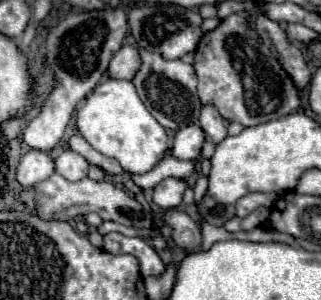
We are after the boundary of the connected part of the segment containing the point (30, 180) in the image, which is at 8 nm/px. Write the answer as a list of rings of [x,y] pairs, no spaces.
[[[28,150],[18,166],[18,182],[28,188],[34,186],[46,178],[52,176],[54,172],[54,160],[50,154],[42,152],[42,150]]]

